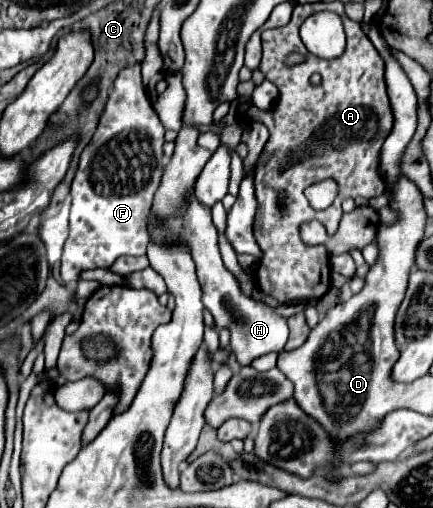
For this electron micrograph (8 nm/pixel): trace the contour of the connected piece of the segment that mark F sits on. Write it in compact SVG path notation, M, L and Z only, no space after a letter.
M131 65L119 73L91 143L83 149L71 195L69 237L61 257L61 279L77 283L79 273L111 267L123 255L145 255L149 243L147 217L163 175L165 129L147 99L141 67Z

